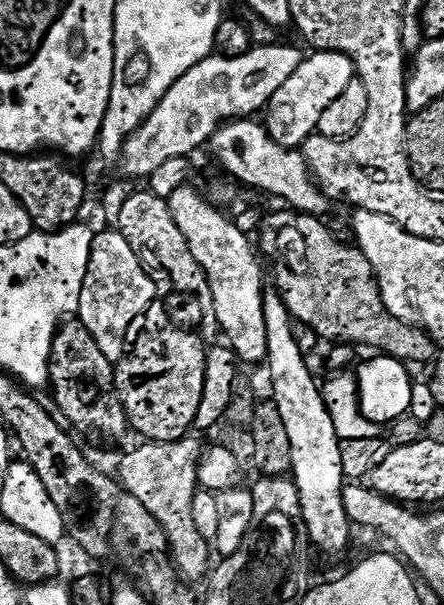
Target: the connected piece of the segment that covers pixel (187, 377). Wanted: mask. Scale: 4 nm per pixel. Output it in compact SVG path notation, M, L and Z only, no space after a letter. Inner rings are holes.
M154 303L147 307L147 311L139 315L135 323L131 323L131 331L127 331L125 340L125 354L121 361L116 362L113 378L125 418L129 420L129 429L137 432L145 441L171 443L182 441L194 428L199 411L199 399L203 399L207 345L194 330L193 334L191 330L176 325L168 307L161 304Z

